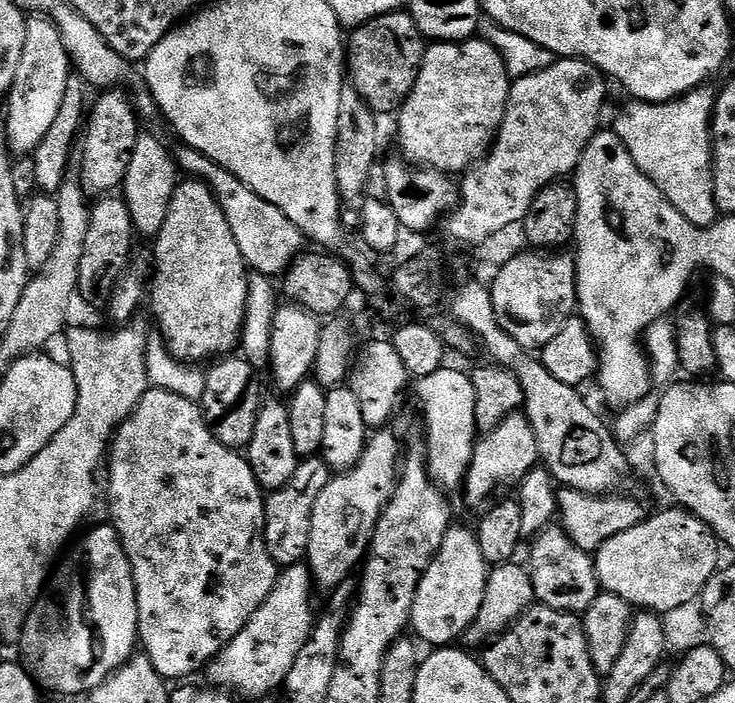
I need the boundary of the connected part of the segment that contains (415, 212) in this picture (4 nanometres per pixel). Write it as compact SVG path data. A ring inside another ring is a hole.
M403 158L395 159L384 164L383 199L387 200L388 205L394 210L394 218L398 218L405 233L428 232L459 203L460 191L457 181L447 172L409 164Z

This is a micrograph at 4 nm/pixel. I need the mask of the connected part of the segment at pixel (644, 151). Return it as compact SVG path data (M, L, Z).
M701 86L695 88L693 92L688 92L684 96L678 97L677 100L668 100L665 104L628 102L628 105L624 108L624 113L617 118L616 125L614 125L616 137L623 142L626 150L630 154L630 158L632 158L638 166L638 170L640 170L650 182L654 182L654 186L658 186L658 190L662 190L662 194L674 206L674 210L678 210L690 223L699 228L708 228L718 219L718 209L716 207L716 199L714 198L714 190L712 189L712 110L716 107L717 93L715 91L711 92L710 89L711 87Z

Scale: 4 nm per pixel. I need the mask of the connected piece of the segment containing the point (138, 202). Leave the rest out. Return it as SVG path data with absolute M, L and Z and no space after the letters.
M137 135L130 166L122 185L122 199L132 215L132 227L148 238L155 238L166 222L168 207L178 183L178 167L168 148L156 136Z

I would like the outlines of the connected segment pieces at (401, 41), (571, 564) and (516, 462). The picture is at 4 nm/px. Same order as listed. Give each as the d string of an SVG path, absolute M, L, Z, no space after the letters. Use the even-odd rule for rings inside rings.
M401 10L376 16L355 29L346 40L346 76L350 87L377 114L399 113L404 99L414 90L418 70L424 61L426 41L411 11Z
M559 526L544 528L537 533L531 544L532 553L526 559L526 567L532 579L536 600L559 612L583 614L602 591L593 557L574 546L574 542Z
M520 410L511 412L509 416L502 418L502 422L498 422L498 426L494 426L494 430L483 433L475 441L473 456L462 485L464 500L468 504L487 505L497 495L495 492L499 488L519 485L523 477L539 464L538 442L527 416Z

